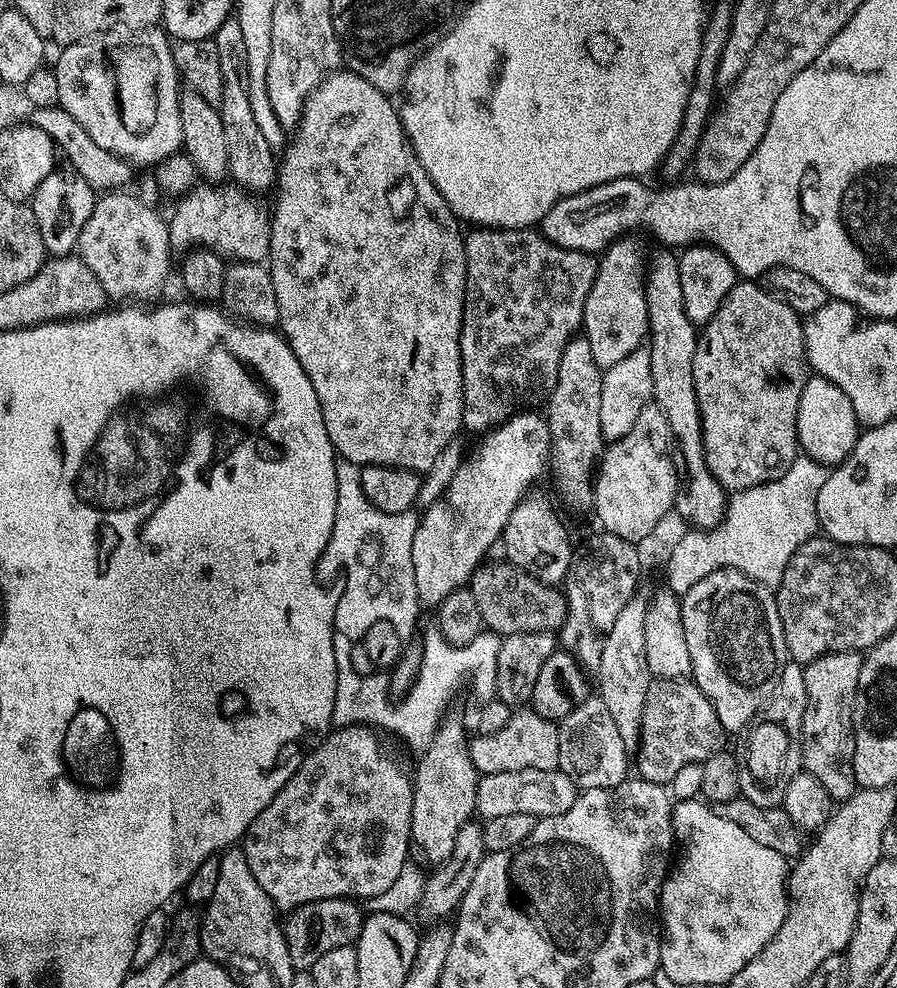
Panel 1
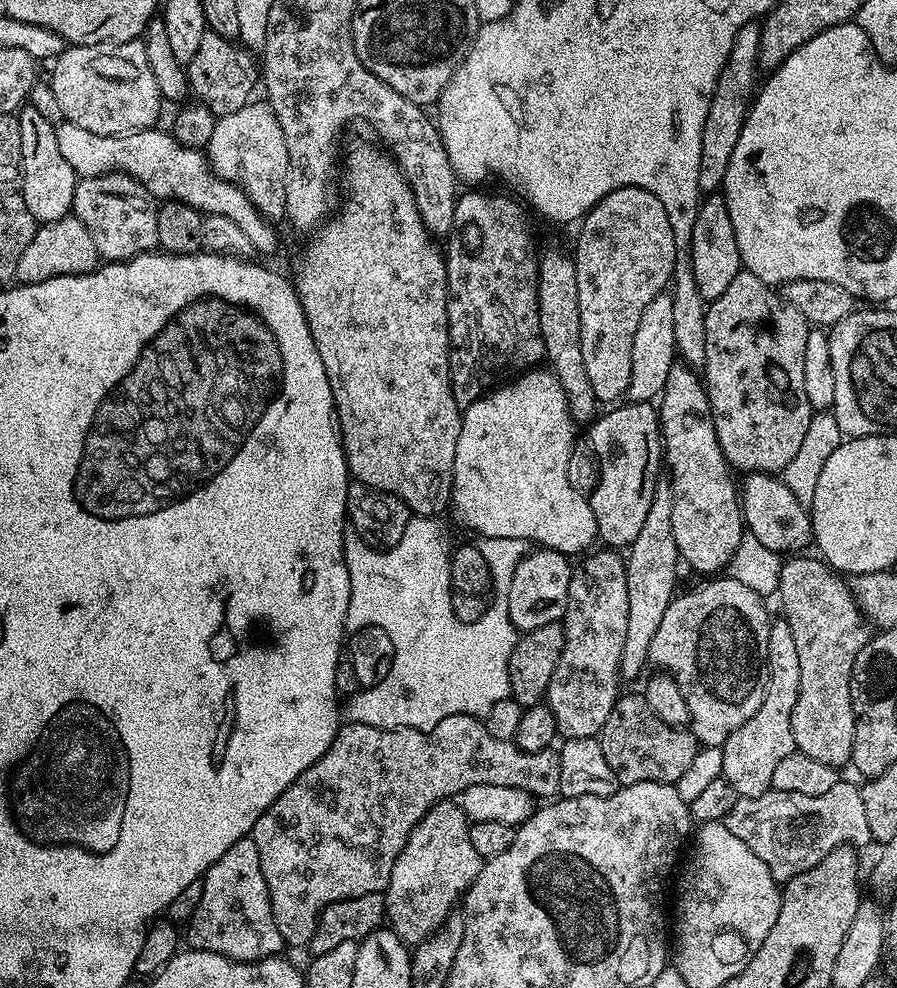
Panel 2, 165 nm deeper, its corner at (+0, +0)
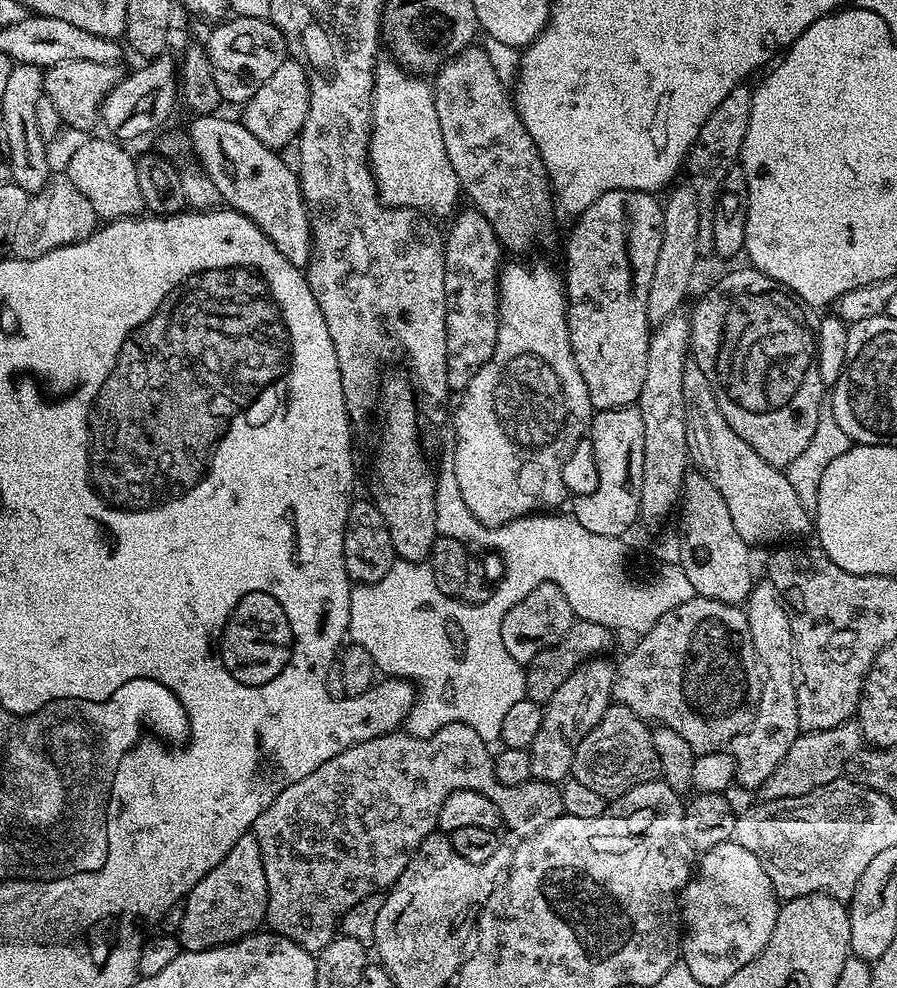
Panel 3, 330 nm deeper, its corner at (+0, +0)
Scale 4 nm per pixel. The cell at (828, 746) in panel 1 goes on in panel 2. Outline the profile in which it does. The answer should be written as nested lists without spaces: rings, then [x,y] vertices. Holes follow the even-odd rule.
[[[796,554],[791,558],[785,559],[780,565],[780,586],[778,589],[778,597],[780,596],[780,608],[783,619],[787,620],[790,630],[794,630],[794,643],[798,650],[798,702],[794,702],[794,714],[790,714],[790,730],[794,734],[794,742],[796,743],[796,751],[802,753],[806,758],[814,758],[814,762],[822,762],[826,766],[837,770],[843,769],[843,764],[847,765],[852,758],[854,750],[854,730],[856,729],[856,715],[854,714],[854,706],[852,705],[852,695],[850,694],[850,682],[852,681],[852,671],[854,670],[854,662],[858,658],[858,654],[862,650],[862,646],[866,646],[870,639],[870,625],[864,619],[864,613],[860,610],[855,596],[852,594],[851,587],[846,583],[845,577],[841,573],[833,570],[830,565],[825,564],[823,559],[817,558],[815,555],[804,556],[806,554]]]

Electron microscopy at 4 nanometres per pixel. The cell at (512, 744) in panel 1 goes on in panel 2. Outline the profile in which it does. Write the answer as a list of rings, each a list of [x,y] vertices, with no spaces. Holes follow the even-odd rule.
[[[454,714],[450,718],[442,718],[442,722],[435,724],[427,732],[419,732],[413,728],[375,728],[365,724],[345,723],[338,731],[334,742],[330,742],[330,750],[314,762],[301,774],[301,776],[291,784],[280,797],[269,806],[254,822],[250,839],[258,846],[258,854],[262,862],[262,878],[266,878],[266,886],[270,894],[270,906],[274,914],[274,926],[278,926],[278,934],[282,934],[285,945],[289,949],[303,949],[314,938],[314,926],[326,906],[330,906],[339,900],[349,900],[358,898],[362,894],[374,894],[384,892],[390,882],[390,874],[394,870],[394,862],[398,854],[402,854],[402,846],[406,846],[406,838],[410,838],[410,830],[418,826],[420,819],[442,800],[459,797],[466,786],[512,786],[518,790],[526,790],[532,797],[552,798],[559,793],[560,779],[562,778],[562,766],[560,765],[559,751],[547,748],[541,752],[524,752],[519,746],[510,740],[502,738],[490,738],[490,734],[485,730],[483,723],[475,716],[466,714]]]

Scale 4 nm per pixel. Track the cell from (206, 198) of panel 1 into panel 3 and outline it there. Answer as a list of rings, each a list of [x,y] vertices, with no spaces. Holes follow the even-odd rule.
[[[287,59],[274,70],[271,78],[262,82],[262,87],[254,93],[247,104],[243,105],[242,122],[258,142],[267,148],[284,150],[288,143],[299,137],[302,126],[306,122],[306,114],[310,110],[310,86],[308,85],[308,71],[294,59]]]

